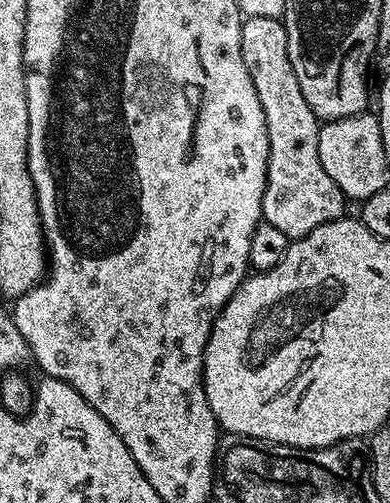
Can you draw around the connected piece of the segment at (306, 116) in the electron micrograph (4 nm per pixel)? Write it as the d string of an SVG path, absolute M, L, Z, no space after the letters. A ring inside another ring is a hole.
M271 16L245 18L241 23L241 47L243 64L247 64L247 72L251 72L251 80L255 84L255 92L259 92L259 104L263 104L263 116L267 120L269 159L261 216L267 224L275 224L275 228L281 229L283 236L296 240L342 217L346 213L347 199L319 161L322 123L315 112L311 112L311 104L307 104L299 89L295 68L291 68L284 21Z

